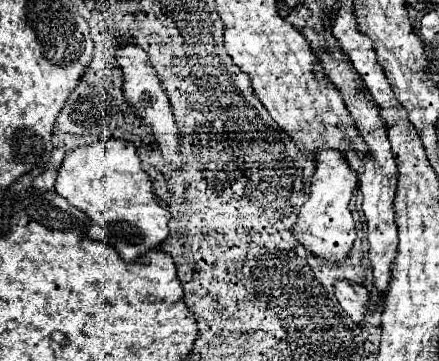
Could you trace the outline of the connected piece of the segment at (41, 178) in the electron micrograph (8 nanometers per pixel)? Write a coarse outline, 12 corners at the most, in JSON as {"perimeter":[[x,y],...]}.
{"perimeter":[[50,169],[34,179],[36,189],[52,191],[58,171]]}

